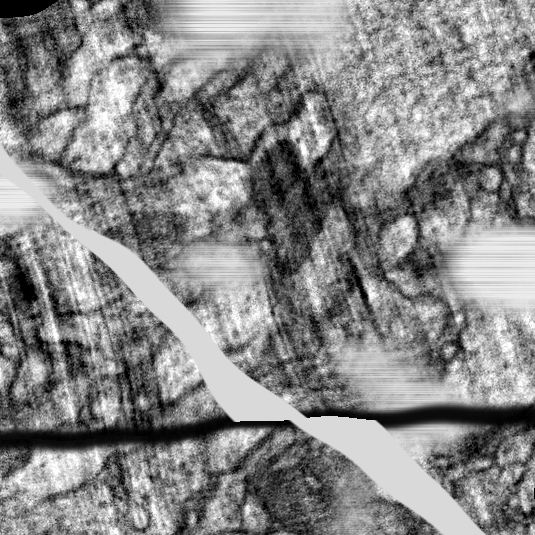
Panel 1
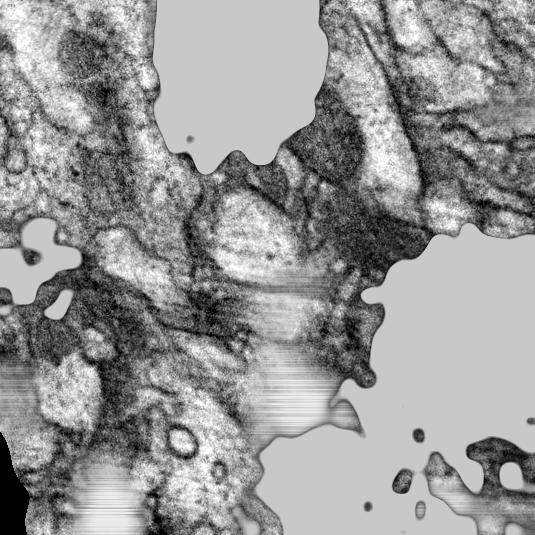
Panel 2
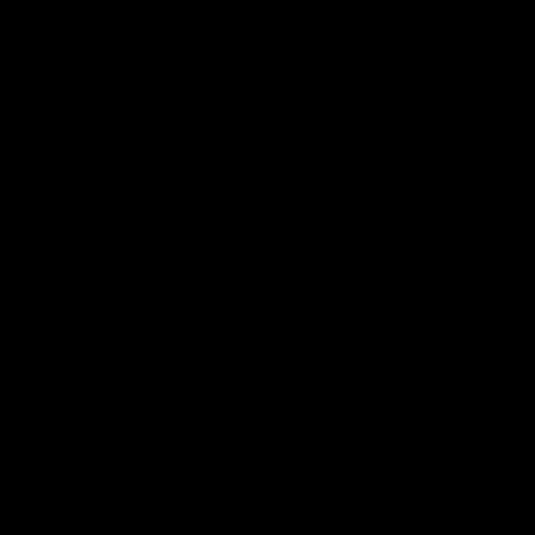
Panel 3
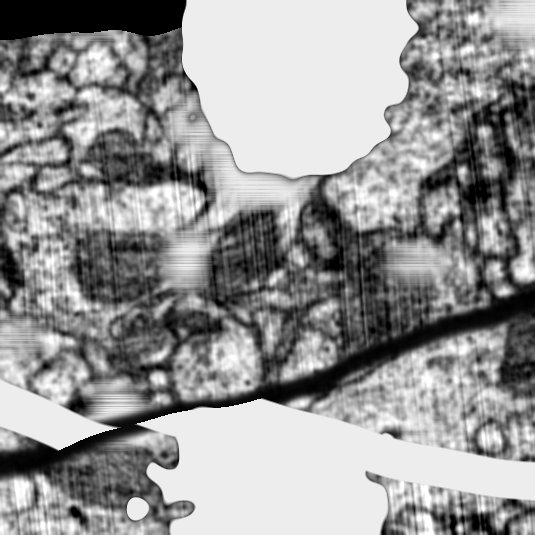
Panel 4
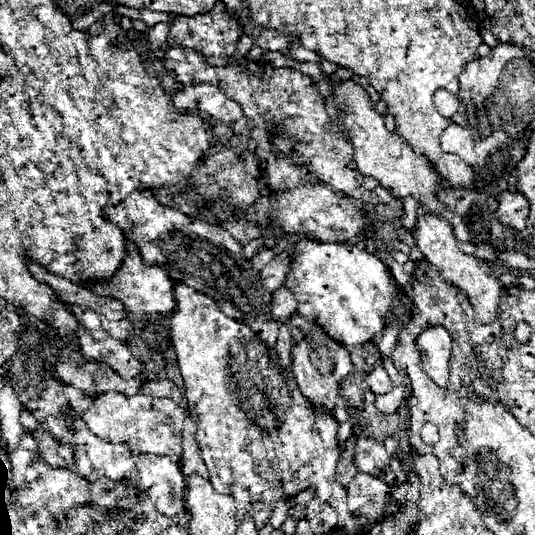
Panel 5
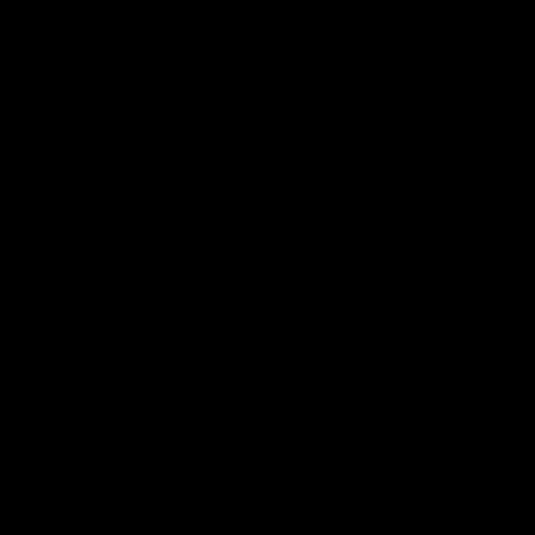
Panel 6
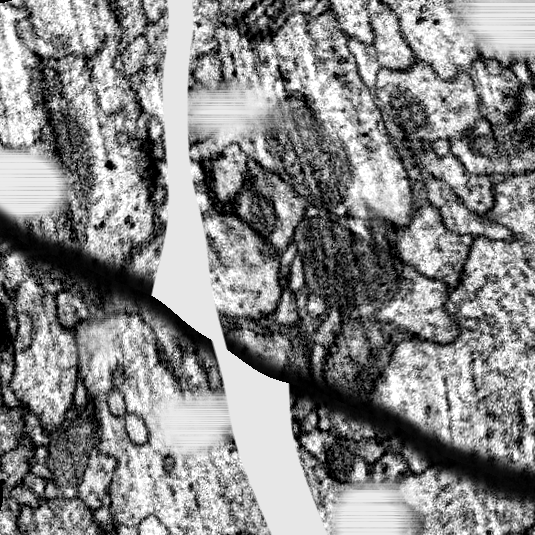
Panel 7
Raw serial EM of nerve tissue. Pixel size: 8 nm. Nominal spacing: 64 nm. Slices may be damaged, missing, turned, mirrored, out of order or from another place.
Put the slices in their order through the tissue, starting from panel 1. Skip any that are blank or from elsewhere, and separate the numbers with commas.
1, 5, 2, 7, 4

